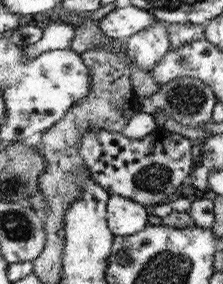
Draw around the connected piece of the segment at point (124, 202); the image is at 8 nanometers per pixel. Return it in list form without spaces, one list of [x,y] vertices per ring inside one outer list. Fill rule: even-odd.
[[[111,194],[106,216],[110,231],[114,236],[139,234],[148,225],[147,210],[127,196]]]

